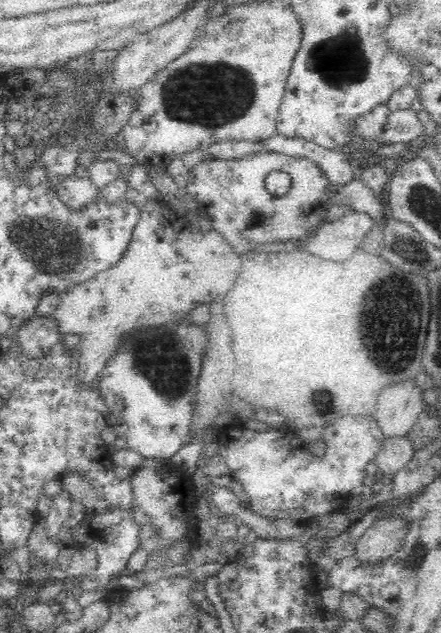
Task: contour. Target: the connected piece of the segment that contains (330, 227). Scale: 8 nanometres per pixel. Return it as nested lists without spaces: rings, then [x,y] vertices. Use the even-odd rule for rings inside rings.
[[[350,210],[339,219],[323,224],[304,248],[328,260],[348,260],[360,248],[373,225],[370,215]]]

